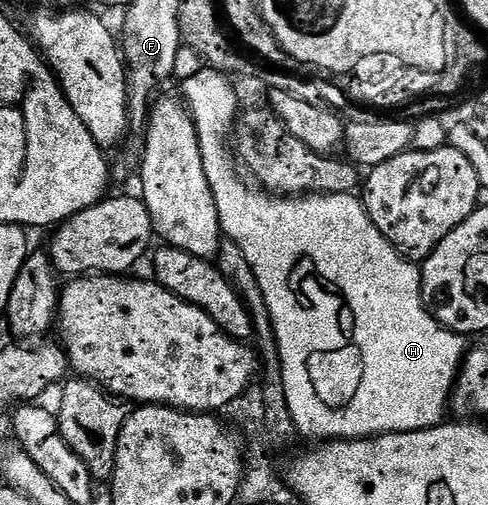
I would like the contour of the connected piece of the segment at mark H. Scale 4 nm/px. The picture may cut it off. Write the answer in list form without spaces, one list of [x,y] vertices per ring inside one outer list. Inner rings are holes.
[[[203,66],[199,70],[199,74],[180,81],[179,92],[190,114],[193,115],[195,130],[199,134],[199,154],[203,154],[203,171],[207,174],[211,194],[215,198],[215,206],[219,210],[221,231],[228,239],[235,242],[235,246],[239,246],[239,250],[243,250],[247,262],[251,262],[251,270],[255,270],[255,278],[259,278],[259,290],[263,290],[263,298],[267,302],[267,310],[271,314],[273,323],[273,333],[279,346],[281,377],[283,378],[283,390],[287,394],[287,406],[291,410],[291,418],[295,422],[298,433],[302,437],[310,436],[313,442],[328,442],[331,440],[368,440],[370,436],[385,436],[388,432],[414,432],[424,428],[437,427],[446,419],[447,409],[451,404],[453,386],[467,351],[466,337],[442,326],[425,309],[421,293],[420,267],[414,261],[397,255],[391,242],[387,242],[387,238],[383,238],[383,234],[379,234],[375,222],[371,222],[371,218],[367,214],[364,203],[356,195],[344,192],[343,194],[298,194],[288,197],[284,194],[266,194],[257,186],[248,188],[241,181],[240,174],[236,172],[239,164],[235,159],[234,149],[227,139],[235,123],[232,82],[234,81],[219,69]]]

